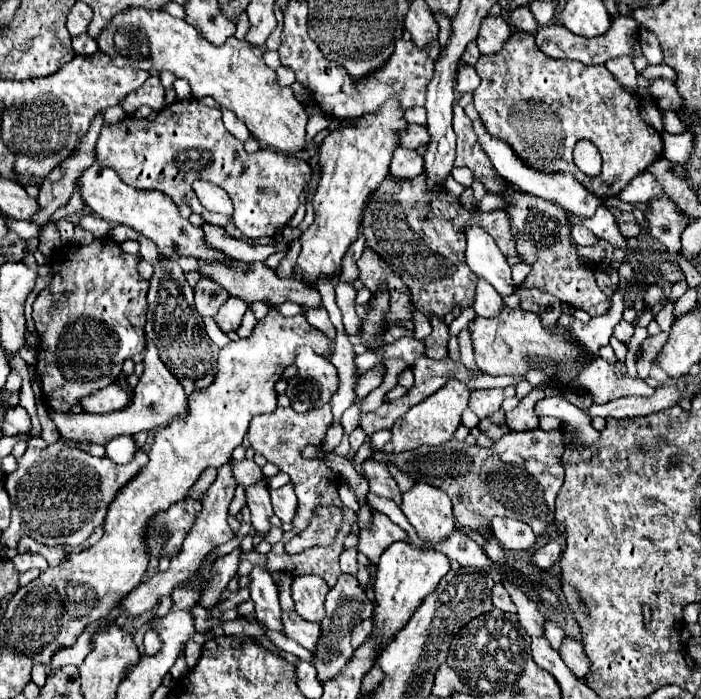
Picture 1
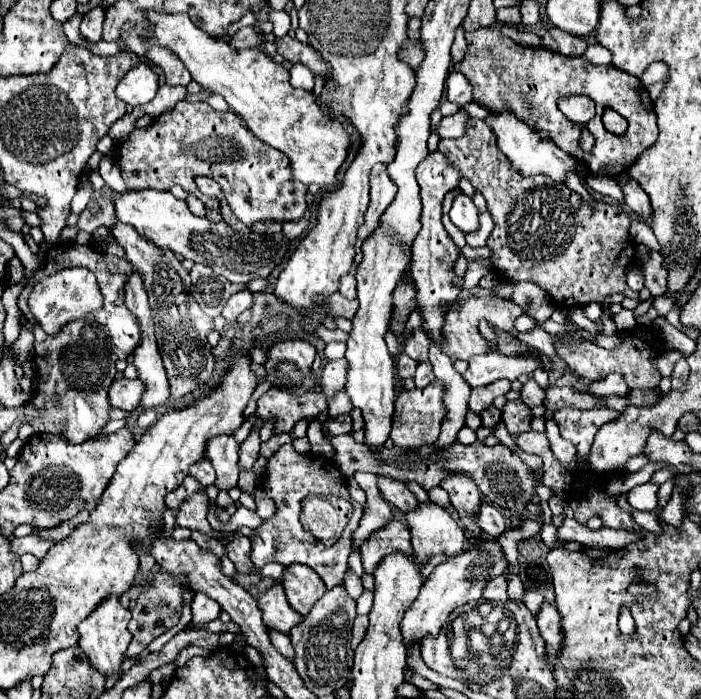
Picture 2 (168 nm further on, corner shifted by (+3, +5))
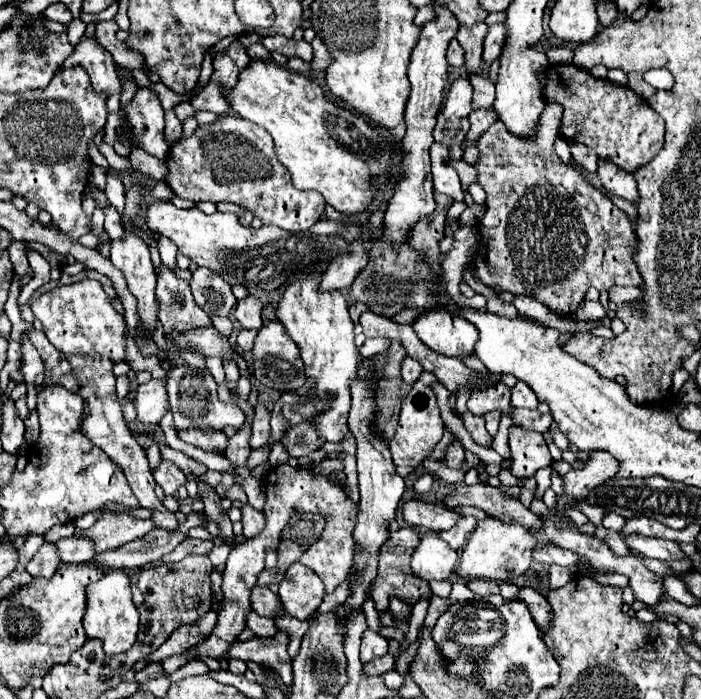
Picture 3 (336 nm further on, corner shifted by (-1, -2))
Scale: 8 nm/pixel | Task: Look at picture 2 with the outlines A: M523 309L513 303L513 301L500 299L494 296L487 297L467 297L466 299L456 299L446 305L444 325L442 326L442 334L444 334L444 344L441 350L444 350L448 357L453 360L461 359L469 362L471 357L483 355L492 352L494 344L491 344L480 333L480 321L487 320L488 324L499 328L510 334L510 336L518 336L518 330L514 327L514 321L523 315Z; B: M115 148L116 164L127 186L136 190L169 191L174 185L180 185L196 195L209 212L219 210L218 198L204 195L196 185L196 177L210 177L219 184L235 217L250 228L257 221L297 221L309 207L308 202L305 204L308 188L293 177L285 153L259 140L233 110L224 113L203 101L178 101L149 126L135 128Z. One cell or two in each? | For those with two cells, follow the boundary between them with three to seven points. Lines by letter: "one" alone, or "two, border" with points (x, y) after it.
A: one
B: one

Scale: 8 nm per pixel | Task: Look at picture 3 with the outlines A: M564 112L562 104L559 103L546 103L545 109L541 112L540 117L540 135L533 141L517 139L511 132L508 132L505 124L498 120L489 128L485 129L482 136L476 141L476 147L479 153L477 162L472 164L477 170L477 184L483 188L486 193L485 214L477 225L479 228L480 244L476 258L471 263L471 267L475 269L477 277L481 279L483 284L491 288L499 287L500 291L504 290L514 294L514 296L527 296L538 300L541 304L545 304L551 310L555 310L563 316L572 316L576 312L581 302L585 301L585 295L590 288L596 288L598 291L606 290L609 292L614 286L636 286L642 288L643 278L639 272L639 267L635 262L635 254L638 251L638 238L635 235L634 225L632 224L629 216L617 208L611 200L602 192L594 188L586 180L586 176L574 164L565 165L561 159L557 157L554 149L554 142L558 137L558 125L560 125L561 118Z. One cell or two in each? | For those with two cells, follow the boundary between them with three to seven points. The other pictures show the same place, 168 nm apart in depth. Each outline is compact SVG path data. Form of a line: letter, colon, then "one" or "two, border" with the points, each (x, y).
A: one

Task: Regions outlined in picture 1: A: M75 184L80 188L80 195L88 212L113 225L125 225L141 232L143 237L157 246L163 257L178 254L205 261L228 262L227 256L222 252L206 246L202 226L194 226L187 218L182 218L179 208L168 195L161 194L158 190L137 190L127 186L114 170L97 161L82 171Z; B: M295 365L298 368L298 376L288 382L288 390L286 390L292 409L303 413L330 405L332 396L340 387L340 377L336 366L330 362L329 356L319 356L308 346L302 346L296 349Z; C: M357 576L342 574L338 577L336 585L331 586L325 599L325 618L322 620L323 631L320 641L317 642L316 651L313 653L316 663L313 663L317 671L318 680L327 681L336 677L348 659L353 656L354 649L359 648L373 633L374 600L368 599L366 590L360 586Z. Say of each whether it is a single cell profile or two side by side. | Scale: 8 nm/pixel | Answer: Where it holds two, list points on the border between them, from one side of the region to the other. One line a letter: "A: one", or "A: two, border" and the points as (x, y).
A: one
B: one
C: two, border (372, 619), (363, 618), (351, 628), (349, 644), (353, 649)

